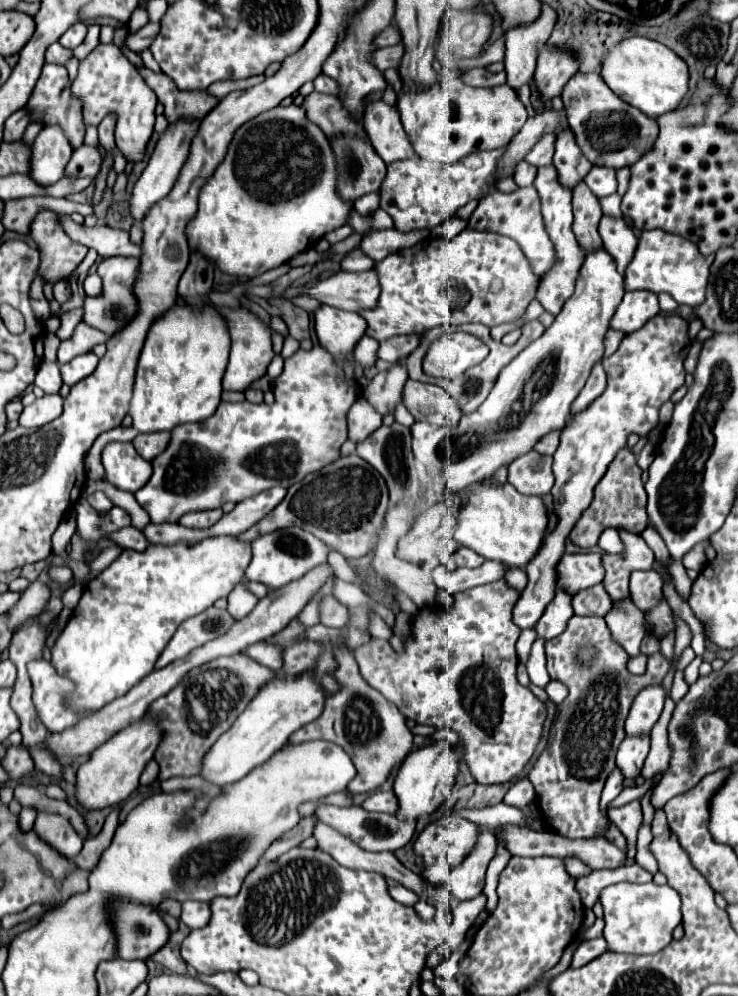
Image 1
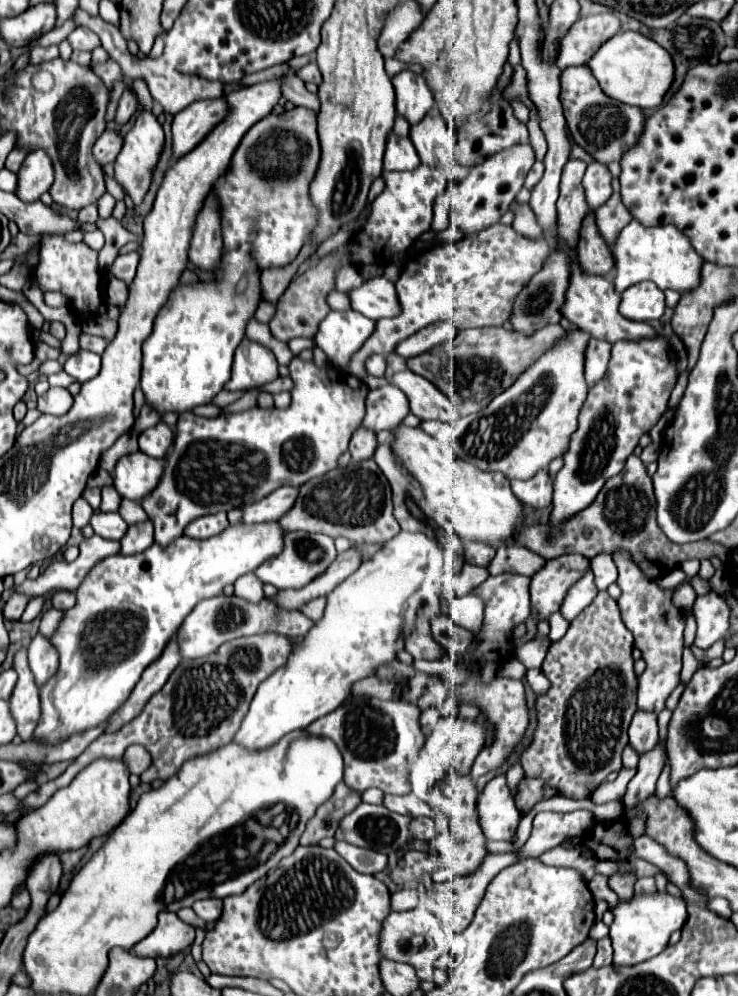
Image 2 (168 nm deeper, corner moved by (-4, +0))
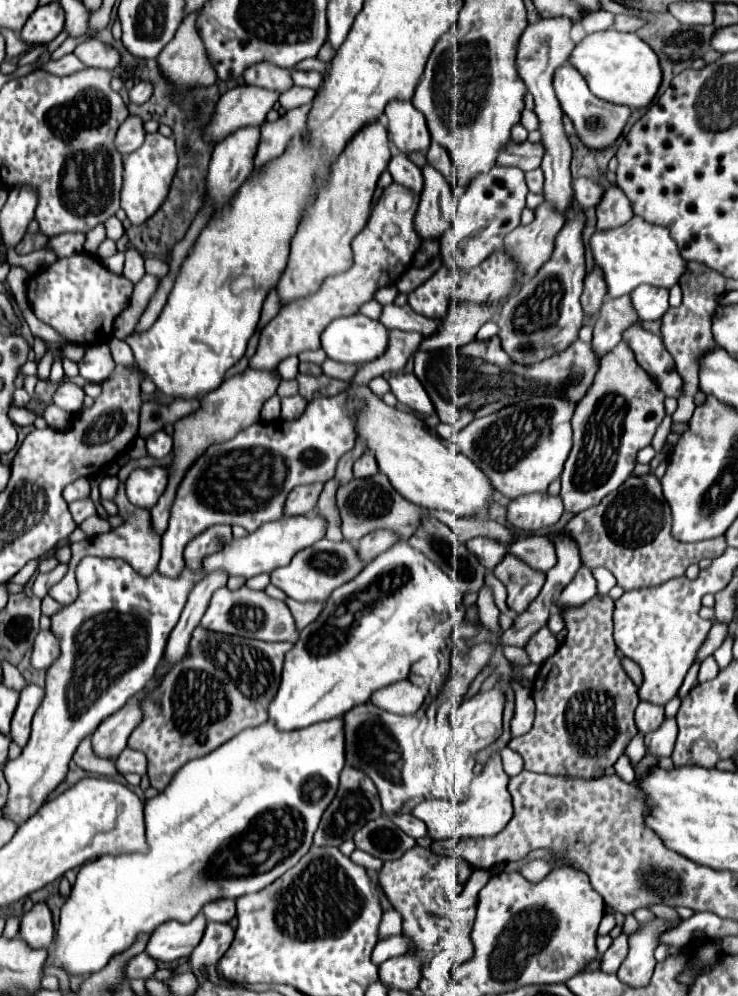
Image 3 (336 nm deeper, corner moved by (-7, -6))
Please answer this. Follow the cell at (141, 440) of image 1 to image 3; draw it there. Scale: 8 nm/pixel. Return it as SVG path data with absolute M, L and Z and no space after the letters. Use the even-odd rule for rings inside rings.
M159 430L159 432L155 432L153 436L147 438L149 456L153 456L153 458L157 458L157 460L165 458L165 456L171 452L171 448L173 448L173 440L171 440L171 436L165 434L163 430Z

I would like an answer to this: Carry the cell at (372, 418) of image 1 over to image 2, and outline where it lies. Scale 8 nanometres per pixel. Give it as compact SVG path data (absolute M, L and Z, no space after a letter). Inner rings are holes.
M358 426L350 438L348 450L352 454L352 460L356 460L356 462L368 460L372 456L372 450L376 450L376 432L372 432L364 426Z

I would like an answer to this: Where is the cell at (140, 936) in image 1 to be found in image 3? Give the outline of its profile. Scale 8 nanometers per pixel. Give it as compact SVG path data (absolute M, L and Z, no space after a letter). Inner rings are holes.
M199 912L187 924L169 920L153 932L145 952L161 962L175 962L179 958L187 958L191 956L193 948L201 942L205 926L207 926L207 918L203 916L203 912Z

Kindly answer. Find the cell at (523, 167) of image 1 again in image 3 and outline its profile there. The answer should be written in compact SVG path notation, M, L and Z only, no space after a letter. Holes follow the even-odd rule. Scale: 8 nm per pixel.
M541 168L527 172L525 180L527 180L529 192L533 192L533 194L541 194L543 192L543 170Z

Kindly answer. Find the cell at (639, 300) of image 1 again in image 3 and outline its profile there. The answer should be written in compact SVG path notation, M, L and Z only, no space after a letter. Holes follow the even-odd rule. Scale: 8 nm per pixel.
M639 286L631 292L633 306L639 314L639 320L659 320L669 308L669 290L655 286Z

